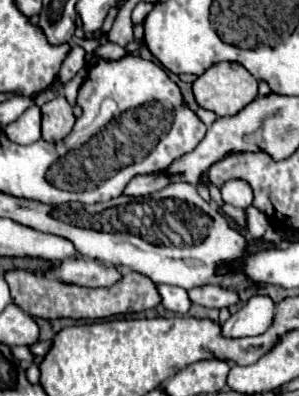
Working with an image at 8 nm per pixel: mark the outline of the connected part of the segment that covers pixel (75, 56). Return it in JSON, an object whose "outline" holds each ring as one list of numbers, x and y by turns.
{"outline":[[71,45,67,57,65,57,63,63,61,63,59,79,61,79,63,83,71,81,71,79,77,75,77,71,81,71,83,67,85,67,85,49,79,47,79,45]]}

